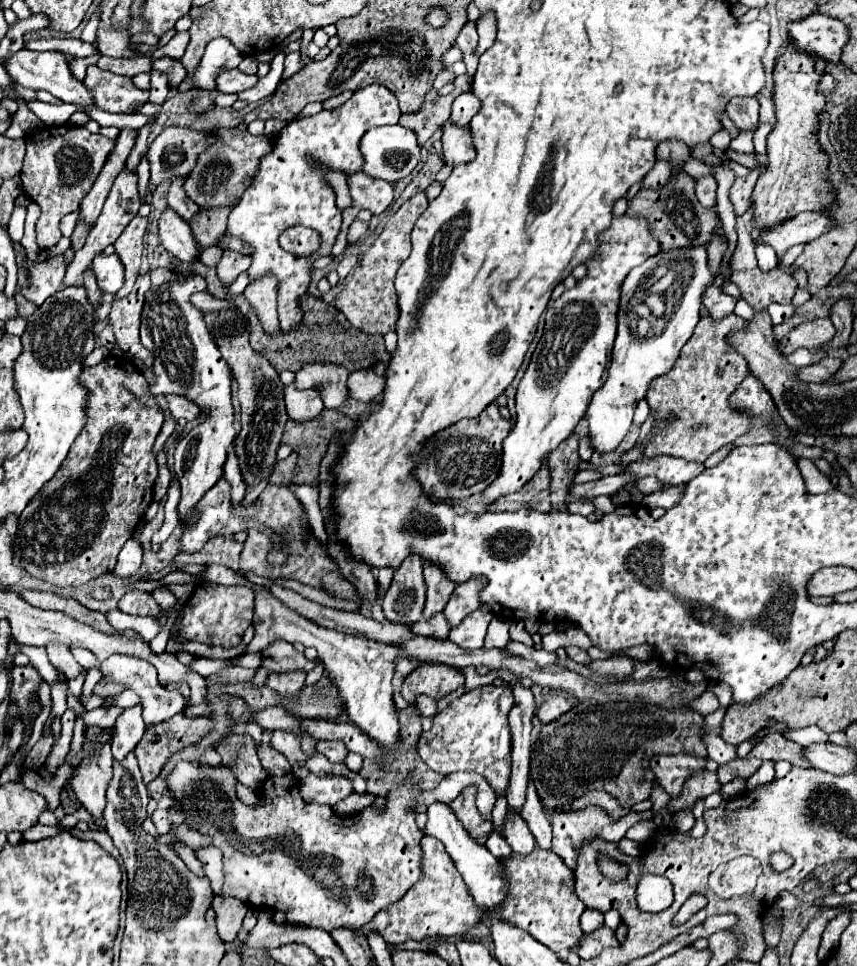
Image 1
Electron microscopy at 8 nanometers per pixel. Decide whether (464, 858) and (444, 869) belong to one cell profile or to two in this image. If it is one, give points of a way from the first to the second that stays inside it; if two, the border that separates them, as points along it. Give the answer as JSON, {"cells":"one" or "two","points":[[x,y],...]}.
{"cells":"two","points":[[427,834],[444,843],[448,856],[451,856],[452,862],[455,862],[455,865],[458,867],[459,873],[463,876],[473,899]]}

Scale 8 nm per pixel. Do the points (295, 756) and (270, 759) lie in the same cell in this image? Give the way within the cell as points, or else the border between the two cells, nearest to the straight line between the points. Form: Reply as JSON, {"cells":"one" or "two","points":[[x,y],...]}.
{"cells":"two","points":[[270,732],[271,745],[277,751],[279,751],[279,753],[282,753],[284,755],[287,765],[289,765],[293,771]]}

